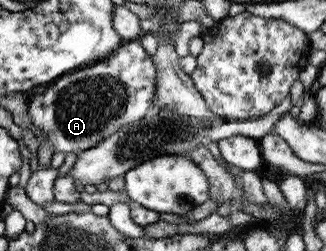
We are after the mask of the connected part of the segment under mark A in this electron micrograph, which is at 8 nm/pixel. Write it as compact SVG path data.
M136 38L123 41L122 47L108 58L50 83L42 94L33 94L28 113L32 125L43 130L46 142L55 152L79 153L95 147L126 125L154 115L156 96L157 64Z

